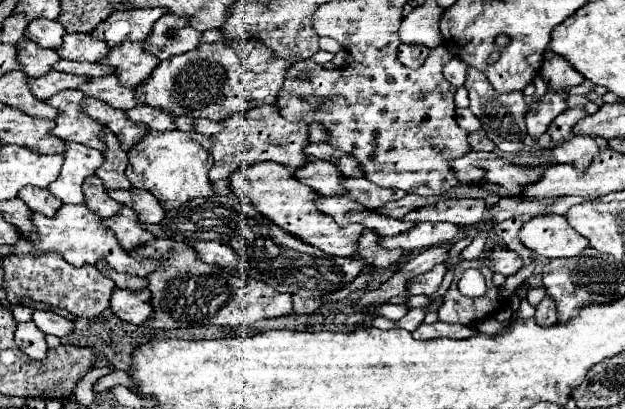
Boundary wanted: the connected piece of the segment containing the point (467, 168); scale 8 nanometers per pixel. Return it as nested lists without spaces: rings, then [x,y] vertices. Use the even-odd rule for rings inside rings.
[[[468,152],[464,158],[458,158],[456,162],[452,162],[452,166],[456,166],[456,174],[460,178],[460,182],[478,182],[484,178],[484,168],[476,168],[478,162],[482,160],[492,160],[492,158],[500,158],[500,154],[496,152]]]

